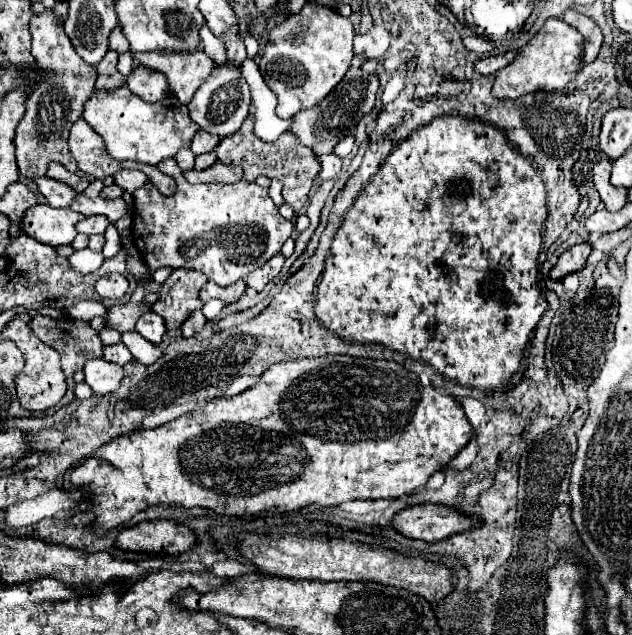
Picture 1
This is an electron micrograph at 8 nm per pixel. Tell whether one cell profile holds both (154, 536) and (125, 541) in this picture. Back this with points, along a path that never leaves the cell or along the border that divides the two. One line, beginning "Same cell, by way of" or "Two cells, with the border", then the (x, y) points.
Same cell, by way of (154, 538)

